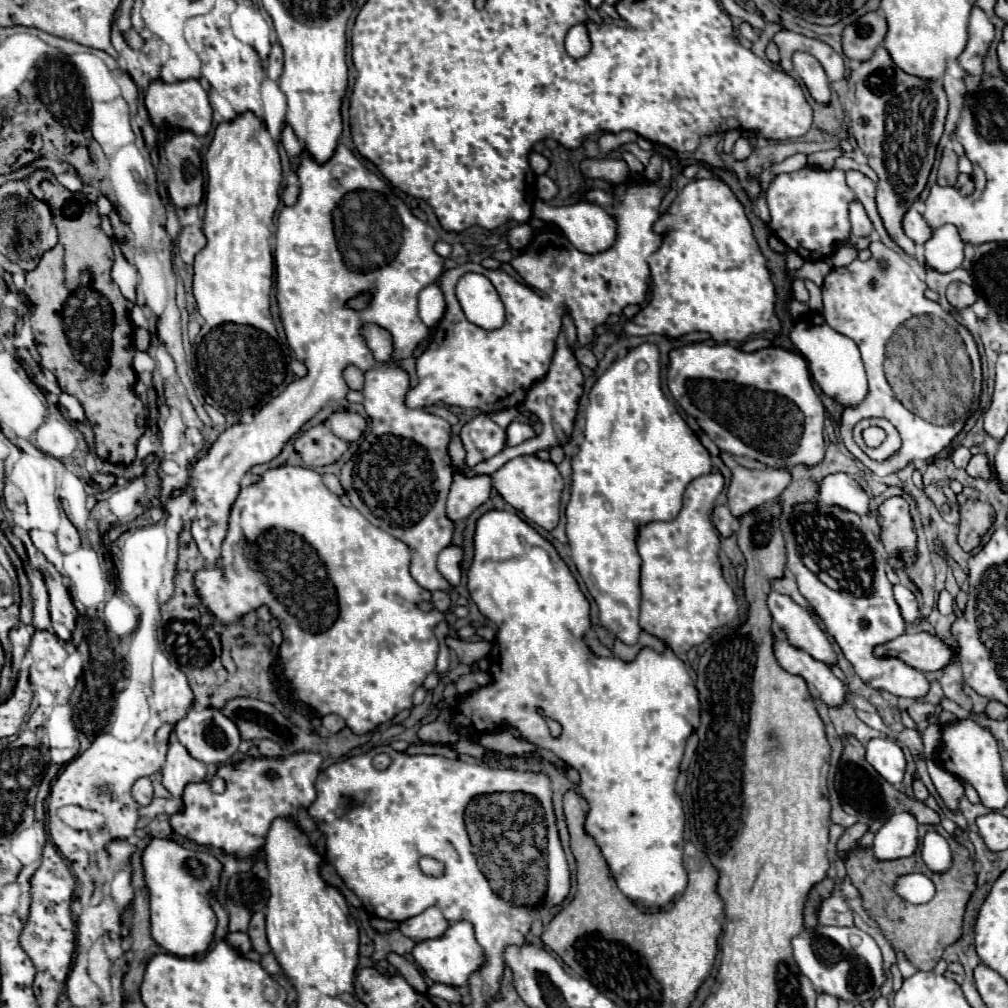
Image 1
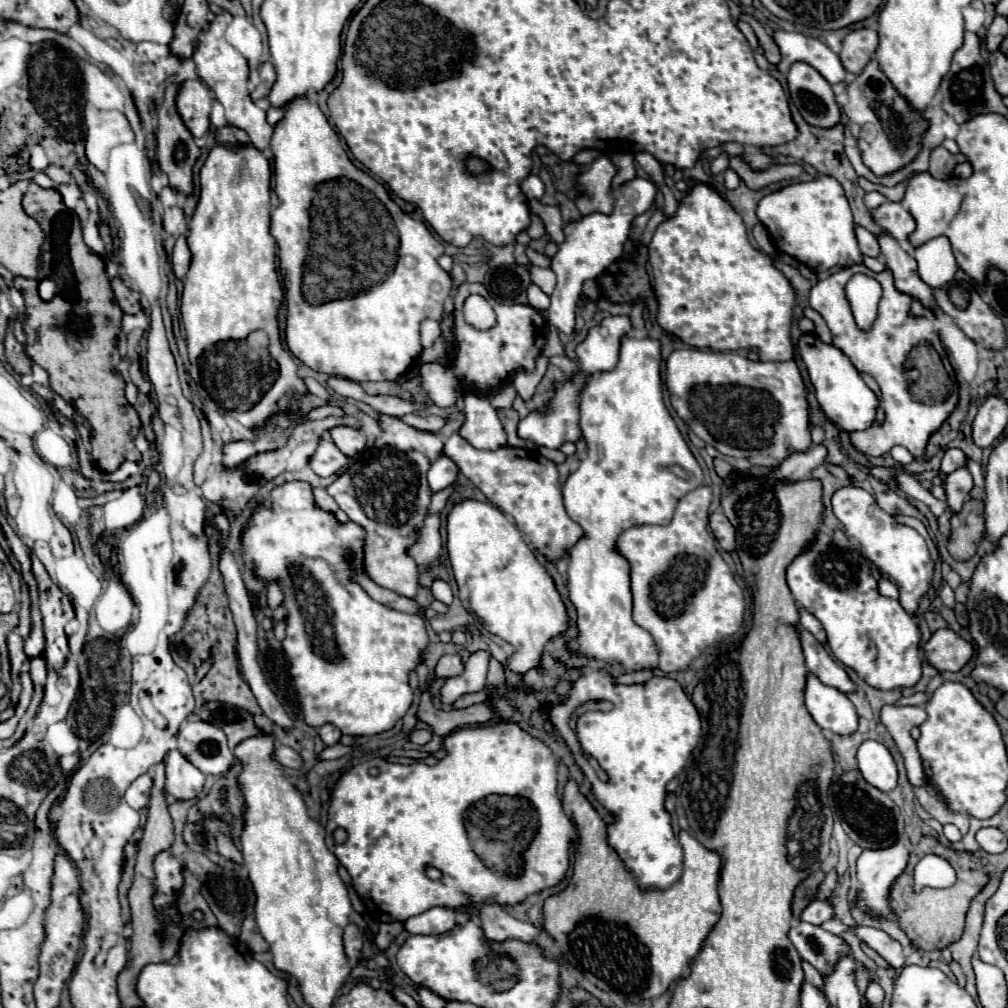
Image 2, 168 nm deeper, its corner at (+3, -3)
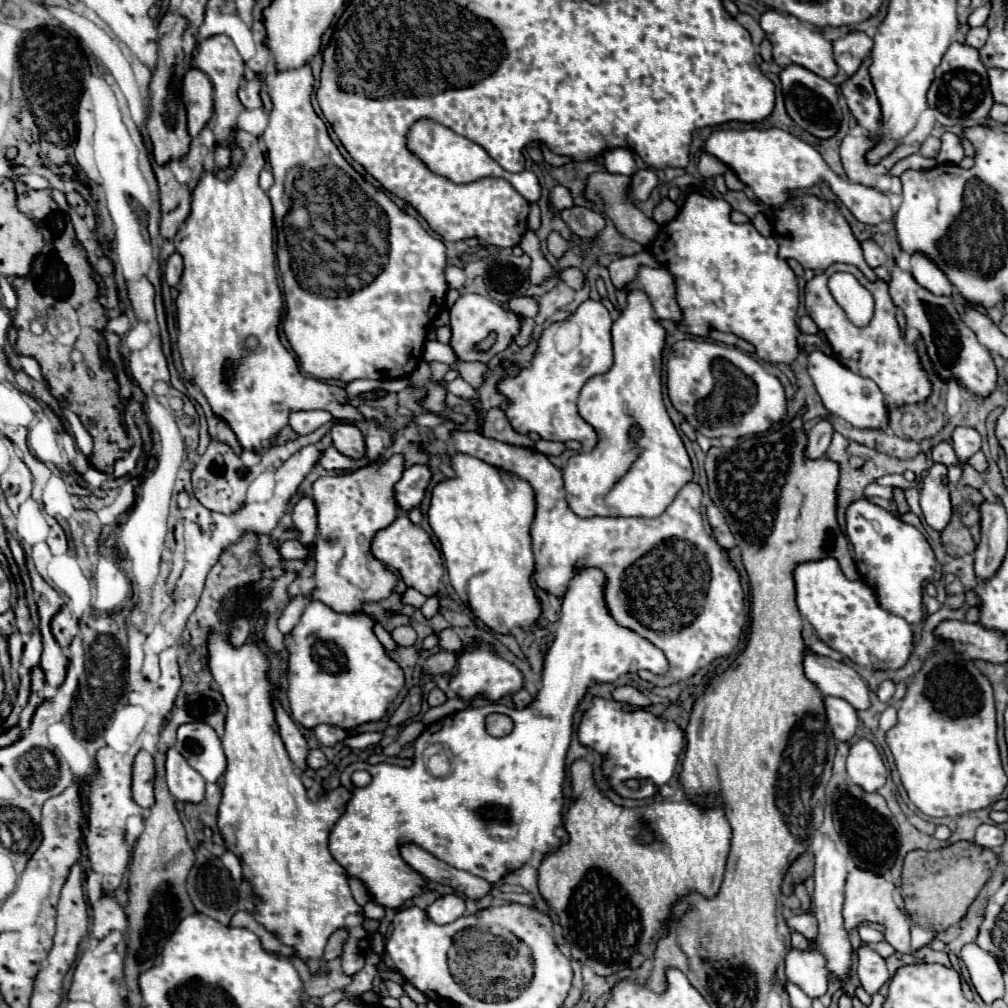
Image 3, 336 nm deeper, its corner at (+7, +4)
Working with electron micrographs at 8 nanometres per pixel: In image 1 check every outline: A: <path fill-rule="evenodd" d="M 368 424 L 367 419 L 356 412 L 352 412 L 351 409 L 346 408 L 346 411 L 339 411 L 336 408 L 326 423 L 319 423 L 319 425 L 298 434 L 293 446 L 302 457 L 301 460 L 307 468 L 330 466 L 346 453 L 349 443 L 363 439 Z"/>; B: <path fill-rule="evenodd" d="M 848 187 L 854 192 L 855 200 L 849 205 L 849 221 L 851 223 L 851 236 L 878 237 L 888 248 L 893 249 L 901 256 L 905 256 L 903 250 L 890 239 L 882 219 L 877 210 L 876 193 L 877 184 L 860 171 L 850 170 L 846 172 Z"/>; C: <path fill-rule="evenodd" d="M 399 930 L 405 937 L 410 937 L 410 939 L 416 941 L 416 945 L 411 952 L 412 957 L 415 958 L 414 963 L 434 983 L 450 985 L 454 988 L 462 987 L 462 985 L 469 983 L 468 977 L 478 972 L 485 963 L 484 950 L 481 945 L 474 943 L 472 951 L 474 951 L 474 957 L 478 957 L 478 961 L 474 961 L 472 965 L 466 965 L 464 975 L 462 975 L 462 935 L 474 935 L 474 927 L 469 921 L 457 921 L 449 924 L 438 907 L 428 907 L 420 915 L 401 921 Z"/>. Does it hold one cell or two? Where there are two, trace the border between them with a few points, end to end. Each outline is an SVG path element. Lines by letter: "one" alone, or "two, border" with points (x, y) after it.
A: two, border (326, 423), (337, 436), (348, 443)
B: two, border (855, 199), (863, 207), (873, 226), (874, 234)
C: two, border (449, 924), (439, 936), (425, 938), (416, 942)

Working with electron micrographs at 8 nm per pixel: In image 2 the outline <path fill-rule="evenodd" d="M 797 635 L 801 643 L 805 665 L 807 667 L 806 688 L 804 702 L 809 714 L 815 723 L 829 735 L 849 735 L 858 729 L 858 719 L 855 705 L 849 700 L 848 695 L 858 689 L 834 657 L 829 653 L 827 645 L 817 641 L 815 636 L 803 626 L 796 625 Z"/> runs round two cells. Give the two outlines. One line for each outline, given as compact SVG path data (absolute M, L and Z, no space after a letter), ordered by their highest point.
M796 625L796 631L808 673L817 675L823 684L837 688L845 695L849 695L849 693L858 689L858 686L845 672L845 667L840 665L829 653L827 645L817 641L815 636L803 626Z
M808 673L804 702L815 723L829 735L849 735L858 729L855 705L848 695L823 684L819 677Z

